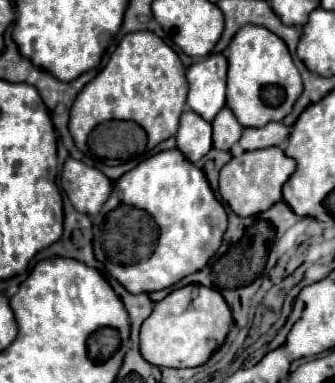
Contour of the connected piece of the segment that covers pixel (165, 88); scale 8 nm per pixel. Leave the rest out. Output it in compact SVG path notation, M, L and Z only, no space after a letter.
M151 31L127 33L113 51L109 63L77 95L71 107L69 131L75 139L75 145L87 153L87 135L97 123L109 119L135 121L147 131L147 149L151 150L157 143L175 135L179 115L185 109L185 97L185 67L177 53Z

